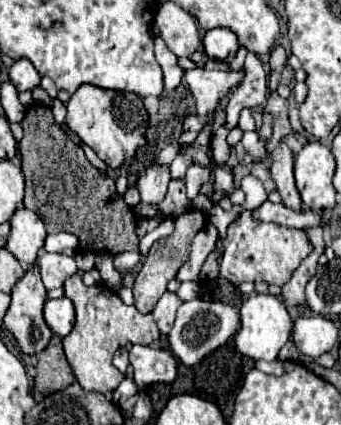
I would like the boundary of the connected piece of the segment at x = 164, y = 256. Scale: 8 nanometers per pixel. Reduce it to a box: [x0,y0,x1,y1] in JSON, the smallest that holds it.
[133,211,205,313]

